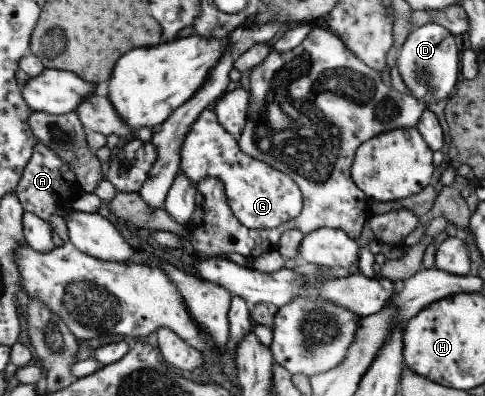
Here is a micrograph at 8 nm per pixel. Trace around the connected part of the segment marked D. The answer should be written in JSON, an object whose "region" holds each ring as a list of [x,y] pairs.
{"region":[[[427,23],[412,28],[408,33],[398,49],[395,66],[412,97],[423,101],[425,108],[435,108],[439,101],[446,101],[454,92],[459,76],[458,62],[458,51],[453,35],[441,25]]]}

